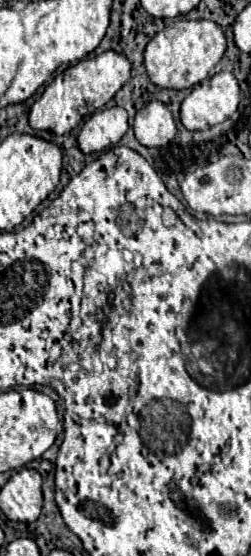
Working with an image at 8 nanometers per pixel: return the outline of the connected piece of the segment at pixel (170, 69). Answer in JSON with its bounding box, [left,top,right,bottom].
[144,19,226,89]

